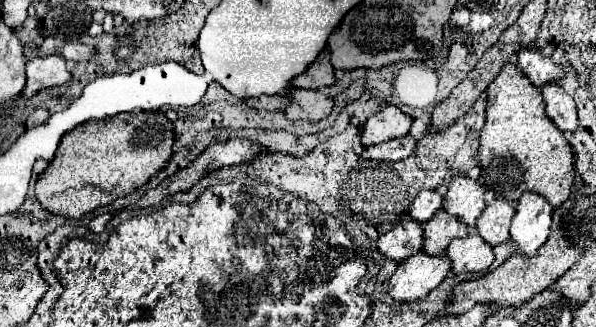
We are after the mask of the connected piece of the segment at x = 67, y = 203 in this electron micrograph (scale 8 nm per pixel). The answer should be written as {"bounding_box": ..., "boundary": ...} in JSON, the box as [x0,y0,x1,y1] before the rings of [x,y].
{"bounding_box":[35,112,175,218],"boundary":[[[125,112],[113,118],[85,122],[61,138],[55,158],[37,180],[35,196],[39,198],[41,206],[53,214],[81,218],[83,214],[95,210],[97,206],[107,206],[117,198],[135,192],[149,178],[153,178],[169,162],[173,154],[173,144],[175,144],[173,124],[161,112]]]}

